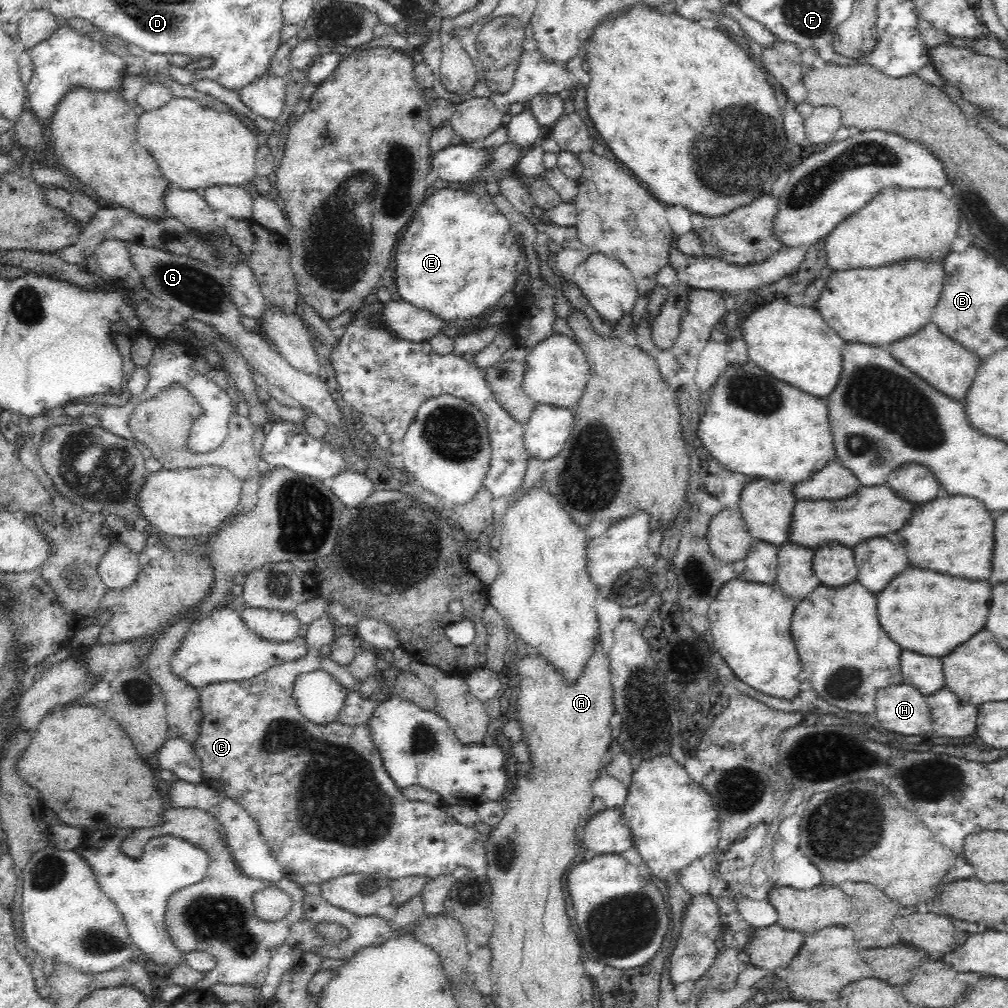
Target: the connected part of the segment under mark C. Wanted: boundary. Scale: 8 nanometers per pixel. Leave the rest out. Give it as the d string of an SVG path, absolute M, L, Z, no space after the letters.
M324 615L322 618L311 622L308 625L305 636L308 652L294 662L285 662L278 666L273 666L266 672L245 681L221 682L202 686L202 690L198 691L202 718L200 718L200 724L198 724L200 725L200 728L198 728L198 739L195 741L193 748L201 762L203 782L214 790L223 792L228 798L234 799L234 802L237 802L244 810L250 813L250 816L257 822L260 834L266 839L267 844L270 845L271 852L280 863L283 876L301 887L309 884L321 885L323 882L345 874L364 873L387 877L390 880L412 876L412 874L425 874L432 879L442 876L442 874L451 874L458 866L466 866L470 871L485 869L487 866L486 837L474 827L470 828L456 823L450 815L442 813L442 809L438 806L427 802L420 803L406 799L392 780L392 777L387 773L380 751L371 737L367 722L351 727L350 725L343 725L337 720L335 723L322 726L315 725L302 716L292 696L294 680L300 673L320 669L320 648L326 646L326 644L331 645L333 643L335 639L334 624L329 615Z

